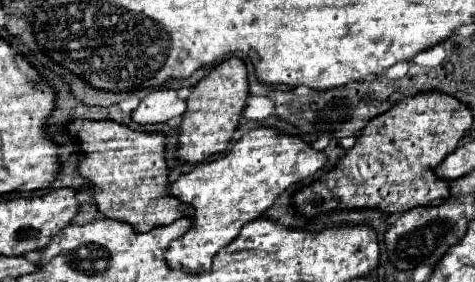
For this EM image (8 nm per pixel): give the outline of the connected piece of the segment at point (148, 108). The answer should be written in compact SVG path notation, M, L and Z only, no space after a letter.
M158 88L142 98L136 112L132 112L132 120L136 124L160 124L168 122L174 116L182 116L186 110L186 102L178 98L176 90Z

